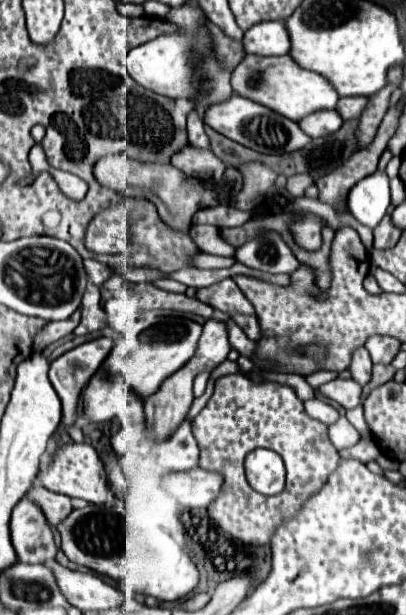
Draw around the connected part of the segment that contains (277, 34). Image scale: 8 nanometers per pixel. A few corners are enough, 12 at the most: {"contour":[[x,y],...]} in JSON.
{"contour":[[263,21],[243,35],[247,53],[285,55],[283,21]]}

